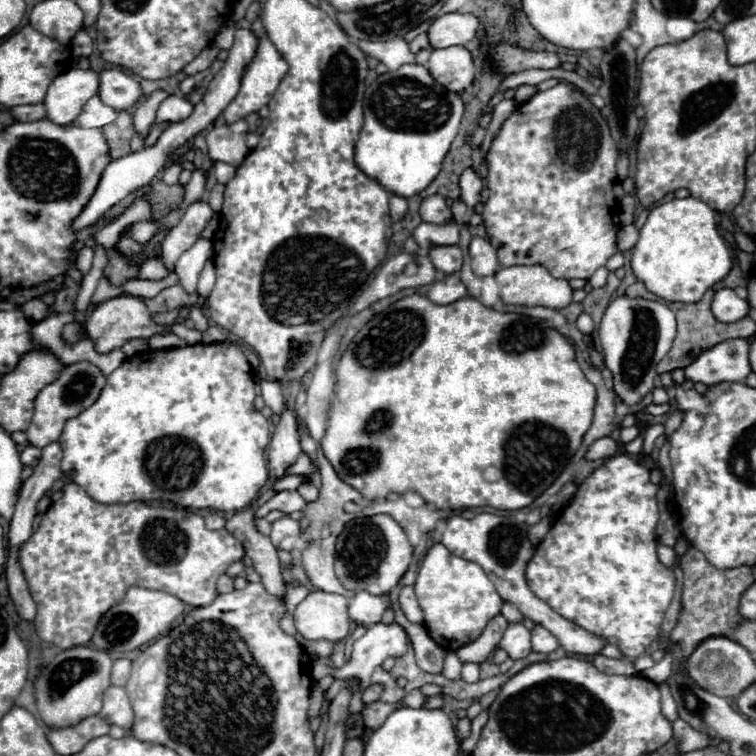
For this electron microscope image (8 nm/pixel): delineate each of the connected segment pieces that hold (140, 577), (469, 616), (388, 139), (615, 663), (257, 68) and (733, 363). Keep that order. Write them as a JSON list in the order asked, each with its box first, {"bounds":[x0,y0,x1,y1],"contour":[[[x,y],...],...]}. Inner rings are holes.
[{"bounds":[18,481,242,649],"contour":[[[72,481],[62,487],[62,497],[50,505],[50,509],[42,515],[38,531],[26,543],[22,543],[18,551],[22,573],[38,609],[34,619],[36,633],[40,639],[54,643],[60,649],[90,643],[102,613],[106,613],[110,605],[122,601],[132,585],[166,591],[192,607],[210,605],[218,595],[218,577],[242,557],[242,545],[226,529],[206,529],[204,519],[192,511],[150,507],[142,501],[132,501],[126,505],[102,505],[92,501],[88,493]]]},{"bounds":[414,543,504,651],"contour":[[[436,543],[426,553],[414,583],[414,591],[422,605],[424,623],[430,637],[446,651],[456,651],[462,645],[476,641],[486,623],[500,613],[504,603],[480,565],[452,555],[442,543]]]},{"bounds":[354,63,464,199],"contour":[[[416,63],[402,65],[396,71],[378,75],[378,79],[366,89],[366,95],[364,95],[364,127],[356,141],[354,161],[370,179],[378,181],[388,193],[394,193],[406,199],[412,195],[418,195],[438,175],[442,161],[450,149],[450,143],[454,141],[458,133],[462,113],[464,113],[464,105],[460,101],[460,95],[442,89],[442,85],[438,85],[430,77],[428,69],[422,65],[416,65]]]},{"bounds":[592,655,634,675],"contour":[[[596,655],[592,659],[592,663],[606,675],[634,675],[634,663],[628,657],[620,657],[620,659],[608,659],[604,655]]]},{"bounds":[222,39,288,123],"contour":[[[260,39],[258,53],[242,77],[242,87],[238,95],[222,111],[226,123],[236,123],[238,119],[244,119],[246,115],[268,105],[286,71],[288,65],[274,49],[274,45],[268,39]]]},{"bounds":[684,339,750,385],"contour":[[[734,339],[706,349],[692,365],[684,369],[684,375],[692,383],[718,385],[724,381],[744,381],[750,371],[748,341]]]}]

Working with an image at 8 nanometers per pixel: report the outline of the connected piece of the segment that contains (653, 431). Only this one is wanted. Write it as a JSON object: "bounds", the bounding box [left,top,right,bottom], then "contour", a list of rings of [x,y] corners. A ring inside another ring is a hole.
{"bounds":[644,423,664,453],"contour":[[[664,423],[658,425],[650,425],[644,433],[644,453],[650,453],[654,449],[654,439],[658,439],[660,435],[664,435]]]}

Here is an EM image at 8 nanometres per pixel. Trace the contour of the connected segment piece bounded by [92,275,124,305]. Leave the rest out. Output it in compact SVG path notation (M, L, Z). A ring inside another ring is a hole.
M104 275L104 277L100 277L100 283L98 283L98 287L96 287L96 293L92 295L92 305L100 305L100 303L104 303L104 301L108 301L108 299L112 299L112 297L118 297L118 295L122 295L124 291L120 289L120 287L114 287L112 283L110 283L110 279Z

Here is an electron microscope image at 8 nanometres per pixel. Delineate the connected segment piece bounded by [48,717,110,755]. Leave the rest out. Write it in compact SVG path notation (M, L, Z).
M88 717L70 729L52 729L48 731L48 737L58 755L74 755L80 753L88 741L100 735L108 735L108 731L110 725L102 717Z

